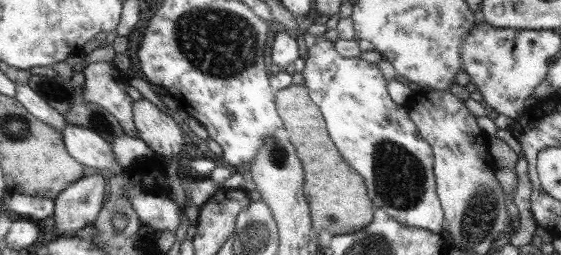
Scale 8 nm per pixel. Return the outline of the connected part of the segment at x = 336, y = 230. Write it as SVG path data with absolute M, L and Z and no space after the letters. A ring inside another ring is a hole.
M290 85L277 94L277 107L290 144L297 148L305 169L304 192L313 210L314 232L318 235L352 234L361 231L373 221L376 205L370 199L365 180L346 163L340 149L329 135L328 125L322 119L320 108L309 96L305 85Z

